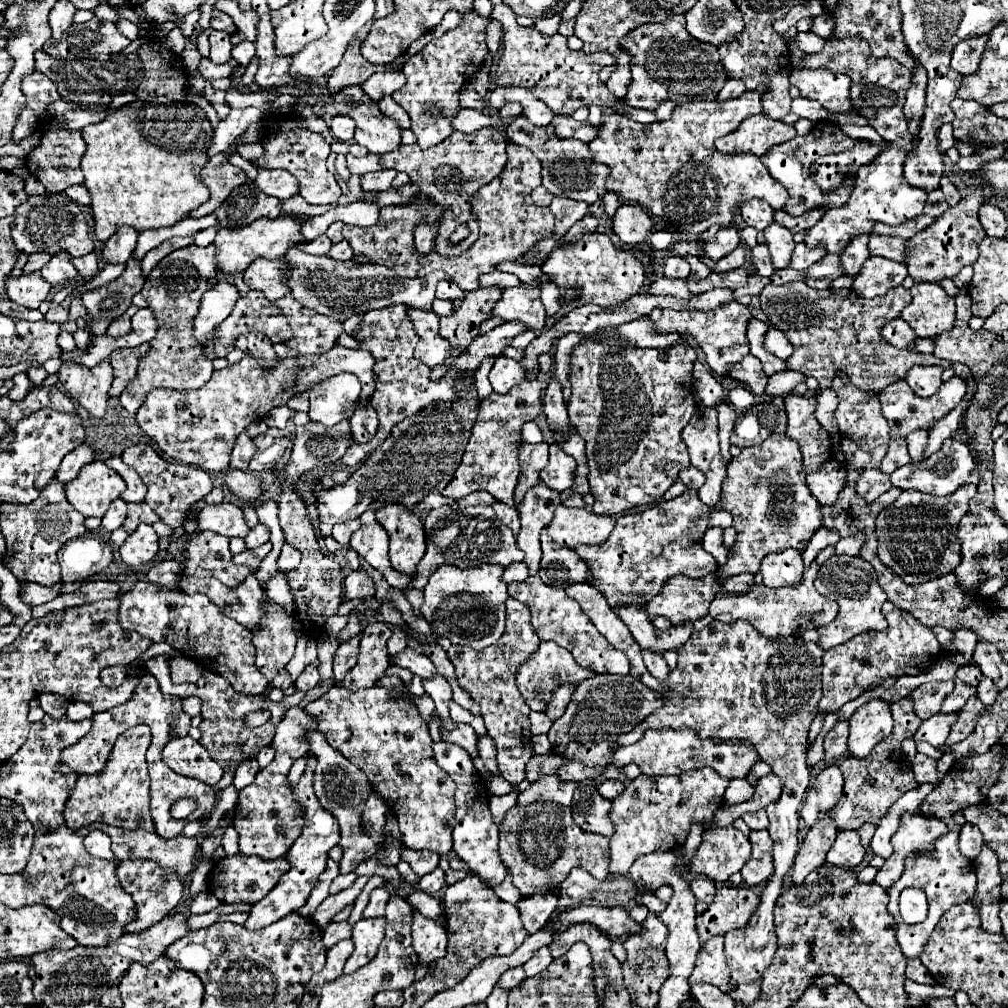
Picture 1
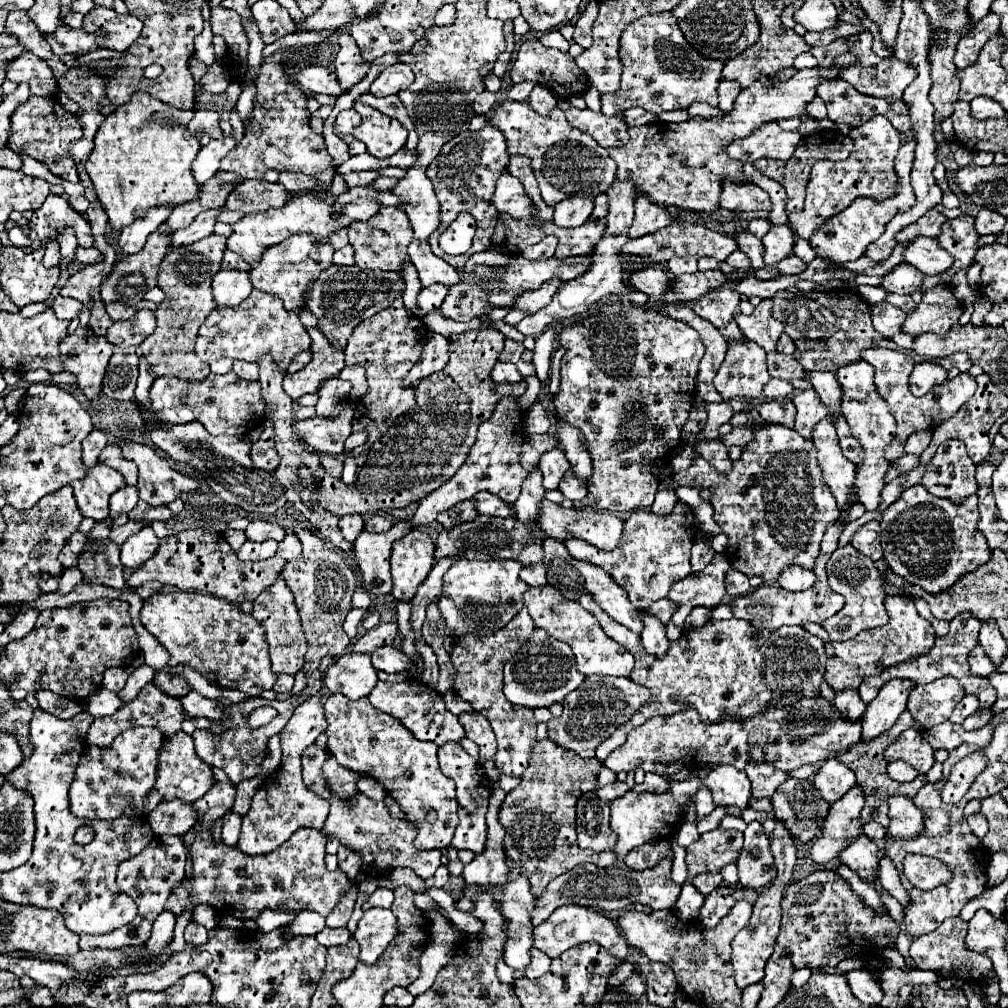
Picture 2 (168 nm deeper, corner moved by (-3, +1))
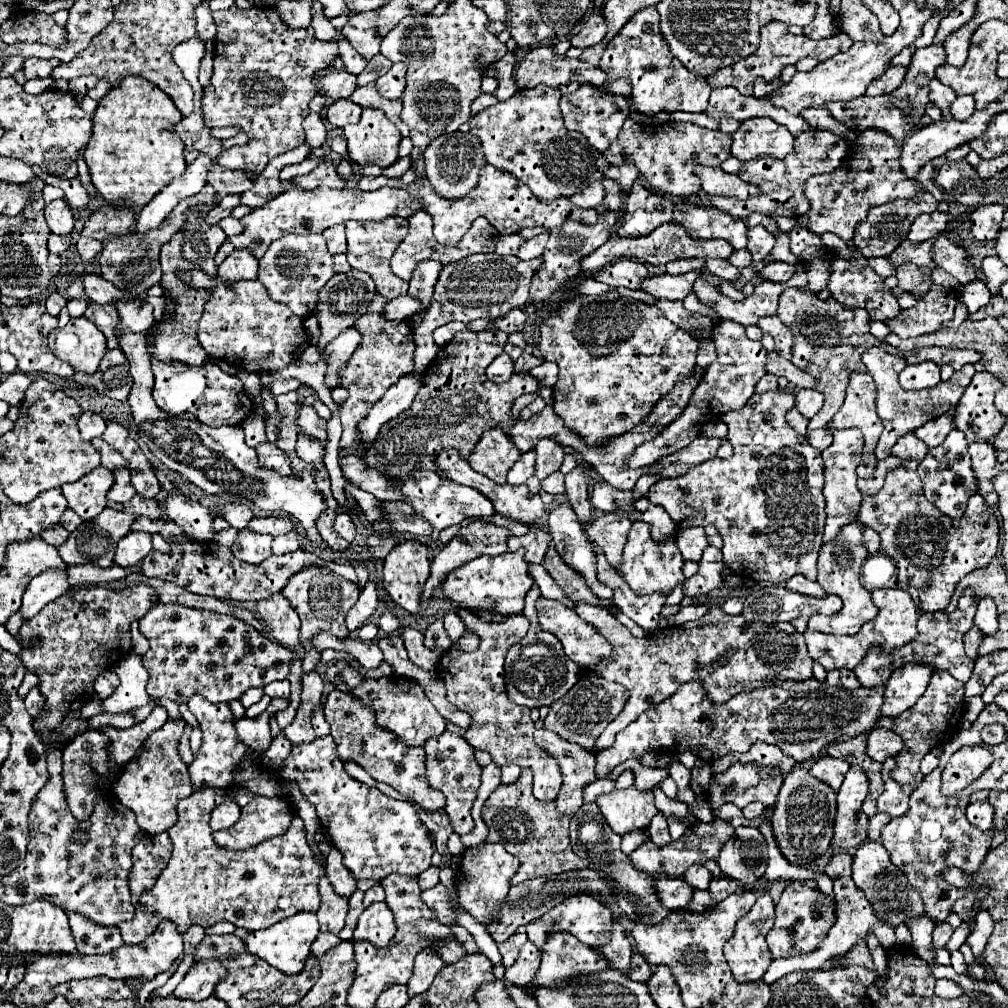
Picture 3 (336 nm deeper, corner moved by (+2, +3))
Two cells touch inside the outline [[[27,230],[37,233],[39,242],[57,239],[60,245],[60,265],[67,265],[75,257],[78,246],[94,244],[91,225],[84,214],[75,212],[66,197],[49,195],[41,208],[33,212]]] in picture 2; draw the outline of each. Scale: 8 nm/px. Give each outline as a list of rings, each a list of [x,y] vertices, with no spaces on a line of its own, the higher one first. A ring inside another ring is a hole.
[[[49,195],[41,208],[34,211],[28,221],[27,230],[34,230],[39,242],[47,240],[48,237],[56,239],[57,232],[71,227],[76,232],[78,246],[87,248],[94,244],[89,221],[86,220],[84,214],[79,214],[70,207],[65,196]]]
[[[71,227],[61,229],[60,232],[57,232],[56,239],[59,242],[61,251],[60,265],[67,265],[74,259],[78,247],[76,232]]]

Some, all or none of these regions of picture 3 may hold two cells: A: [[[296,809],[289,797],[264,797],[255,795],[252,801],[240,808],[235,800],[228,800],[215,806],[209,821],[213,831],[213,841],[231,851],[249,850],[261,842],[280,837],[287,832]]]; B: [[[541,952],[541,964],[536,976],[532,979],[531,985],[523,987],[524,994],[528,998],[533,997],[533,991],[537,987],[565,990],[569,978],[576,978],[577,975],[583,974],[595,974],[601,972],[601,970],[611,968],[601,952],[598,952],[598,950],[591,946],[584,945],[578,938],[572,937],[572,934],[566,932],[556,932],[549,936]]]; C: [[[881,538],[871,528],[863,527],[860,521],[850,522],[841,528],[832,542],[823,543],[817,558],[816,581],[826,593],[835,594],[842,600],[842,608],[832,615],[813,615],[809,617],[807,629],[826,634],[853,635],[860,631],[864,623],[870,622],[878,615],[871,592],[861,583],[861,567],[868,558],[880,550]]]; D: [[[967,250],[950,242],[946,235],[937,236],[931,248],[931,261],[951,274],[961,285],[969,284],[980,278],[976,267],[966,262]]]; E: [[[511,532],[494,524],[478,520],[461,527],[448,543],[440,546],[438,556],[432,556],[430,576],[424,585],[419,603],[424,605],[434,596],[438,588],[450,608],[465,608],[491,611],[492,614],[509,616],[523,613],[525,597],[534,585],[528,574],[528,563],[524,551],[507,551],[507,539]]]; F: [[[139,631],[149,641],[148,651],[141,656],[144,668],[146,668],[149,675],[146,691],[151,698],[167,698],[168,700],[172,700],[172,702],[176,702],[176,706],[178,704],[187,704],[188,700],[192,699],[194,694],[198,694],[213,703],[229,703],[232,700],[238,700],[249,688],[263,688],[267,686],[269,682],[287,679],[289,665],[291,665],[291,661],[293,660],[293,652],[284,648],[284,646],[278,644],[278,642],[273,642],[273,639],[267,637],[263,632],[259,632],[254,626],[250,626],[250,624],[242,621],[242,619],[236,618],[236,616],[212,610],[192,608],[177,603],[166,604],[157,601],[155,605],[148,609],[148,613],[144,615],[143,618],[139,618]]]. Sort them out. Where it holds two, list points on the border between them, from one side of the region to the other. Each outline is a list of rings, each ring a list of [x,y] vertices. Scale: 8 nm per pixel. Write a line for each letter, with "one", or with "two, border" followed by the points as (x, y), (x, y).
A: two, border (241, 808), (239, 817), (230, 827), (213, 832)
B: one
C: two, border (863, 527), (862, 544), (869, 554)
D: one
E: two, border (507, 551), (496, 555), (483, 554), (457, 566), (442, 581), (441, 588)
F: one

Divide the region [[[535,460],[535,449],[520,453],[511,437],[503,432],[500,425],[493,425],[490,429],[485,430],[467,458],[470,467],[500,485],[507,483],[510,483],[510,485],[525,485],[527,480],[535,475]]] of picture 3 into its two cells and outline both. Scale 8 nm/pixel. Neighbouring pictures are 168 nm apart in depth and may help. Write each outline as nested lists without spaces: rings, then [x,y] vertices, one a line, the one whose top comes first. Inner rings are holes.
[[[493,425],[482,433],[467,462],[479,474],[503,485],[507,484],[508,472],[520,456],[511,437],[503,432],[500,425]]]
[[[535,449],[521,453],[520,459],[510,468],[507,483],[510,485],[525,485],[531,476],[535,475]]]

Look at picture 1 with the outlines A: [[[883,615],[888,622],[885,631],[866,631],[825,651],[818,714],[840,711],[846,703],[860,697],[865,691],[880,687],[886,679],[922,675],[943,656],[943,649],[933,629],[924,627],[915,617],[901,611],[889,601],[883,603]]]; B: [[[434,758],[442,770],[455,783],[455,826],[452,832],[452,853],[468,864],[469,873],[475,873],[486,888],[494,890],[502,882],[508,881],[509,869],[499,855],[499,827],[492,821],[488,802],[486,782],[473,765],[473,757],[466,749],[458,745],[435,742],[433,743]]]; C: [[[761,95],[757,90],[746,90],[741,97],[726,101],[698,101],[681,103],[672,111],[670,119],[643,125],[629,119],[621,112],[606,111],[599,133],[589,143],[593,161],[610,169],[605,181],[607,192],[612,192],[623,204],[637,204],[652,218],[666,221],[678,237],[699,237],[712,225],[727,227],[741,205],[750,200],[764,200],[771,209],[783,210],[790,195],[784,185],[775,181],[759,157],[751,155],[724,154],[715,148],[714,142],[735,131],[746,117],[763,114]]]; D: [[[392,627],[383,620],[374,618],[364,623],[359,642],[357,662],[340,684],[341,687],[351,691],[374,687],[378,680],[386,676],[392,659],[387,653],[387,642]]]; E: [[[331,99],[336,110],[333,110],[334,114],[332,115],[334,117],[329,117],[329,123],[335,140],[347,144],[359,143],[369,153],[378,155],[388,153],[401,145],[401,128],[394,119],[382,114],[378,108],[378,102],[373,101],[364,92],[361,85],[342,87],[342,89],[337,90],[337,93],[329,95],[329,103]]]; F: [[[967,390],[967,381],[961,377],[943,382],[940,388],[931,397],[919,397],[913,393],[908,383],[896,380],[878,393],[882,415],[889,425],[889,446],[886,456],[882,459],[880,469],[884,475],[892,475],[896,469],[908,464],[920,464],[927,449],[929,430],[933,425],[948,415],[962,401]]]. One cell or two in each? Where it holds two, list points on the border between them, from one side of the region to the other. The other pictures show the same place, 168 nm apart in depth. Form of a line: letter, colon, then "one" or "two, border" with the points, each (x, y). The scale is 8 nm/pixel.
A: one
B: one
C: one
D: one
E: two, border (334, 113), (346, 114), (354, 121), (353, 141)
F: two, border (928, 430), (914, 430), (905, 439), (911, 461)

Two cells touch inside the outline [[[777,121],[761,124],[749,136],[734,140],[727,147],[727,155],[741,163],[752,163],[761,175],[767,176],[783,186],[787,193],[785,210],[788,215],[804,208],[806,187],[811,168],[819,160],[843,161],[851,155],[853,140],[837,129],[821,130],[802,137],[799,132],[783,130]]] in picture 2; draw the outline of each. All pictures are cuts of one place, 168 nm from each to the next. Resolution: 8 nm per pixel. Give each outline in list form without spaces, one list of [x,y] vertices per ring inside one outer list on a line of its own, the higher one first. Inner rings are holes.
[[[777,121],[761,124],[749,136],[734,140],[727,147],[727,155],[748,164],[760,159],[789,160],[801,141],[801,134],[783,130]]]
[[[821,130],[814,132],[814,134],[802,137],[791,159],[785,161],[760,159],[752,162],[752,166],[756,168],[761,175],[767,176],[767,178],[770,178],[783,186],[785,193],[787,193],[785,210],[788,215],[790,215],[792,213],[800,212],[800,210],[804,208],[806,187],[813,165],[819,162],[819,160],[846,160],[846,158],[851,155],[853,148],[853,140],[849,136],[845,136],[845,134],[841,134],[839,130]]]

